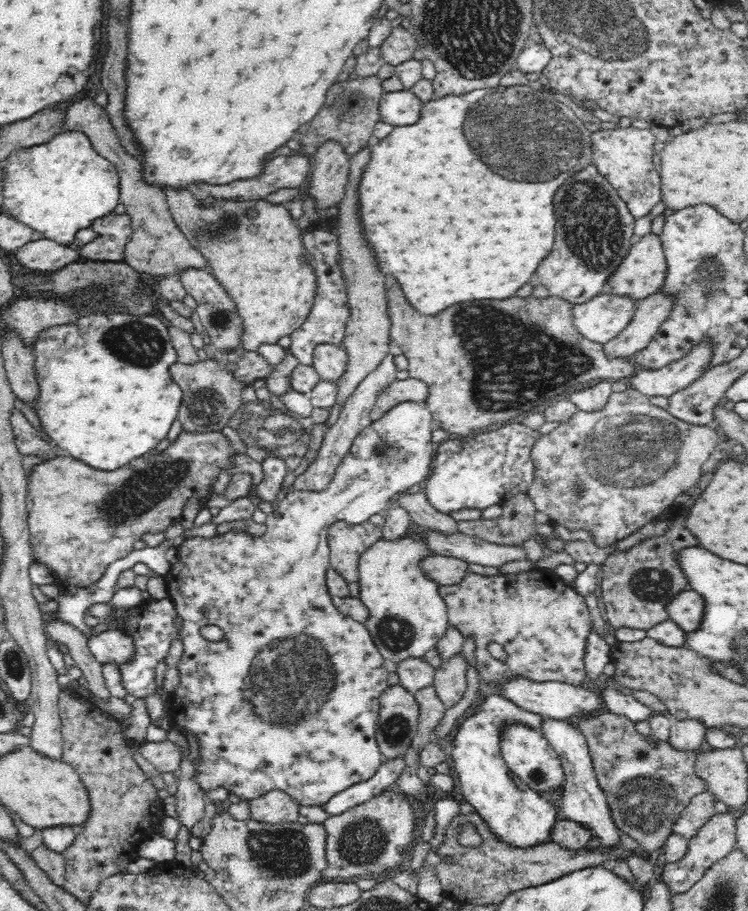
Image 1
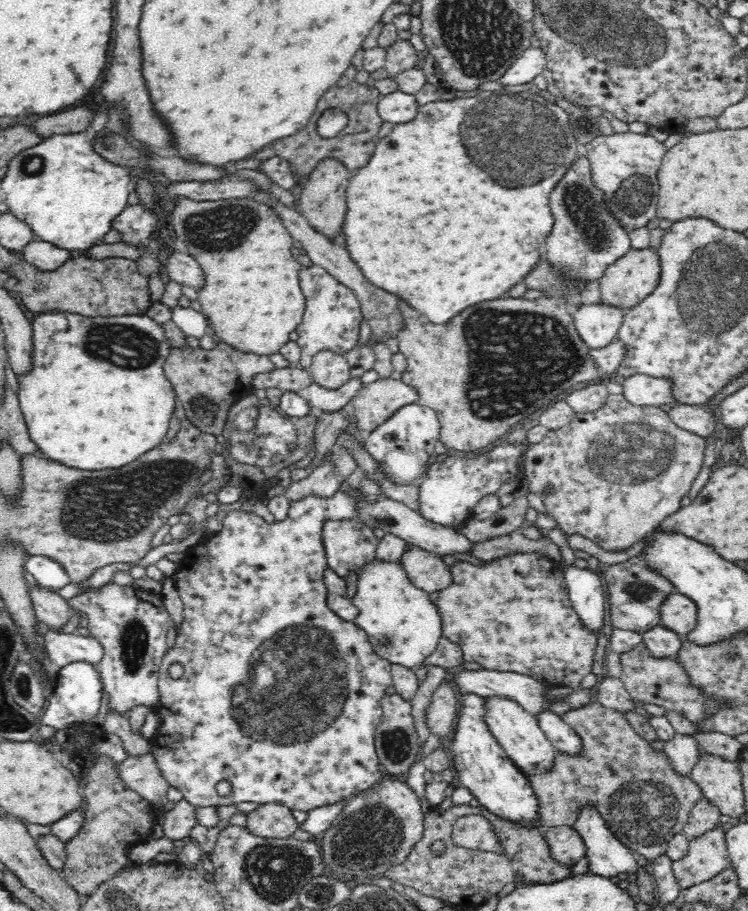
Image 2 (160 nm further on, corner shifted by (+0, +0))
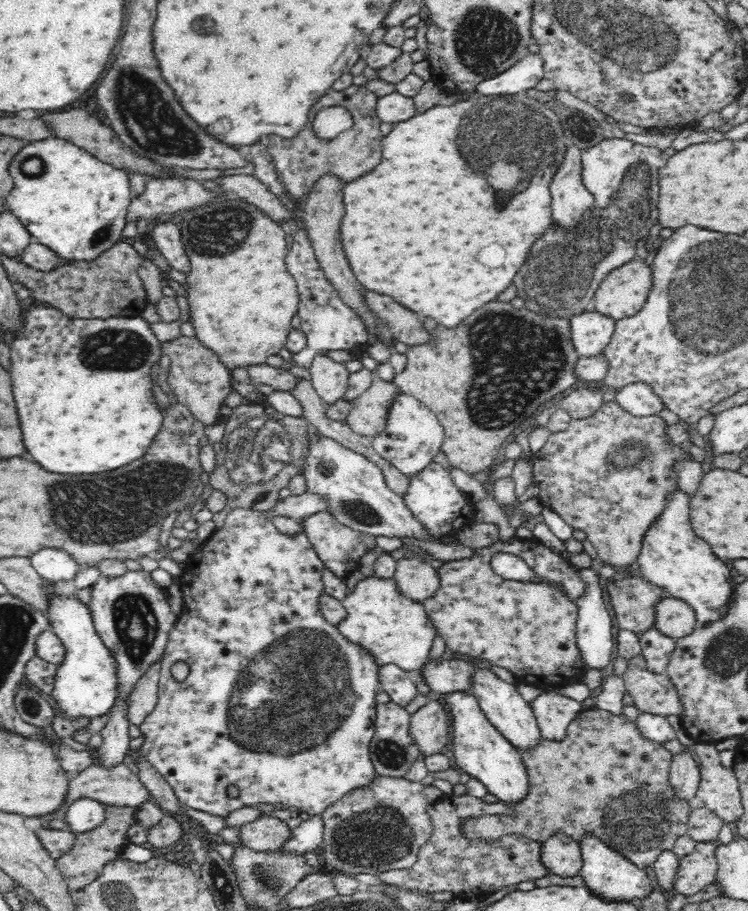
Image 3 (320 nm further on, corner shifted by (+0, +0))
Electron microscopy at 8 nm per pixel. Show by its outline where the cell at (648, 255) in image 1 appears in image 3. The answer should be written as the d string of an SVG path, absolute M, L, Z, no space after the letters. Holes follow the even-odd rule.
M635 256L618 269L612 269L597 286L595 310L616 320L636 314L652 290L650 264Z

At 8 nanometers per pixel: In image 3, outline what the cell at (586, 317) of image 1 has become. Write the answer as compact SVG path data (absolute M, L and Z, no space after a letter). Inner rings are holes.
M581 312L570 316L572 339L578 355L594 356L610 344L617 320L601 312Z

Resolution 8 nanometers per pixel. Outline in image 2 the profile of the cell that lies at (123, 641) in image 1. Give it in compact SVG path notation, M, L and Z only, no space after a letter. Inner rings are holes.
M48 632L43 634L46 658L60 668L72 662L89 662L97 667L104 656L104 647L92 635Z

